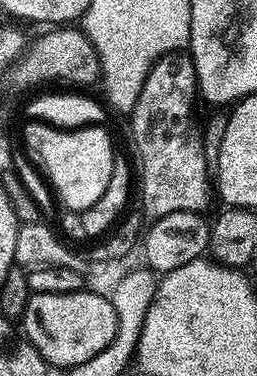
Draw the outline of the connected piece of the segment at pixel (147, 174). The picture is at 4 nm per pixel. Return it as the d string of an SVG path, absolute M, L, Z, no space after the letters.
M181 51L161 56L144 78L140 98L129 109L130 132L142 163L141 211L151 221L176 211L205 213L212 196L212 168L206 165L206 148L194 121L194 99L199 99L198 78L189 55Z

